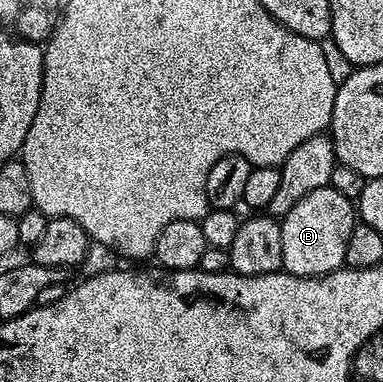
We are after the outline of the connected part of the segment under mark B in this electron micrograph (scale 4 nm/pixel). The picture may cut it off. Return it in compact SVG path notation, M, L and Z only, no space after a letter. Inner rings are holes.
M328 184L304 195L304 199L300 199L300 203L296 203L296 207L281 218L281 223L284 235L283 270L297 277L328 275L346 264L348 238L356 224L356 205Z

